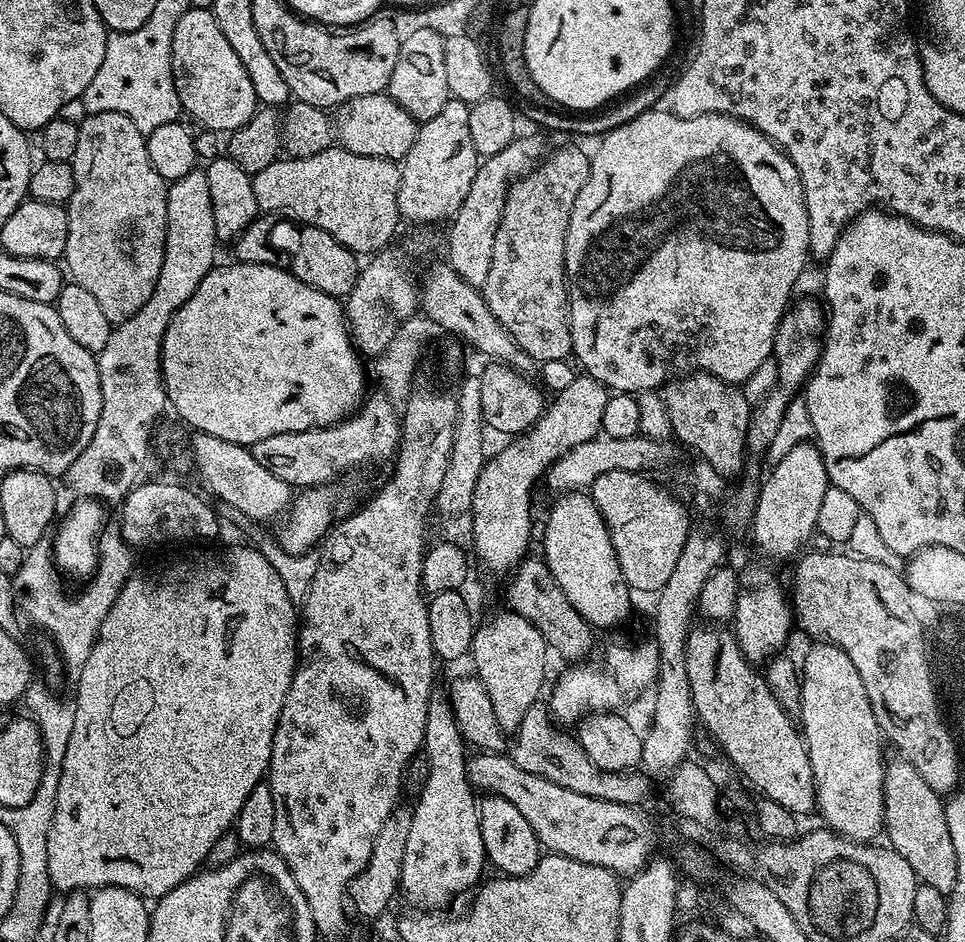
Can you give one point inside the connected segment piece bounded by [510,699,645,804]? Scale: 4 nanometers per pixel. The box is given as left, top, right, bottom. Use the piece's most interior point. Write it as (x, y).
(539, 746)

